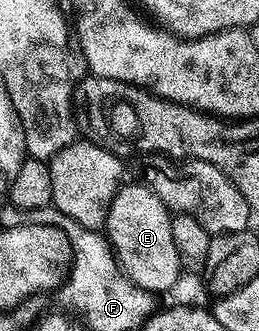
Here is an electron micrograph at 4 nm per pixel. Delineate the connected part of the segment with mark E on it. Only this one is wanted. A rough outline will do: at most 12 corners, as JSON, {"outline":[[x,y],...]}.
{"outline":[[121,185],[104,225],[138,288],[182,277],[168,207],[149,186]]}

